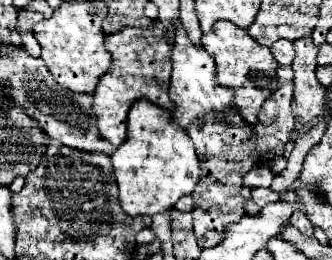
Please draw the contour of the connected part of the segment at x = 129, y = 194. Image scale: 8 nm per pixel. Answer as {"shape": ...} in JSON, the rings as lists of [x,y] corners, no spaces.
{"shape":[[[136,100],[128,112],[128,136],[112,154],[120,206],[128,216],[154,216],[174,208],[178,198],[192,194],[200,178],[198,156],[186,130],[172,122],[172,114],[148,100]]]}

